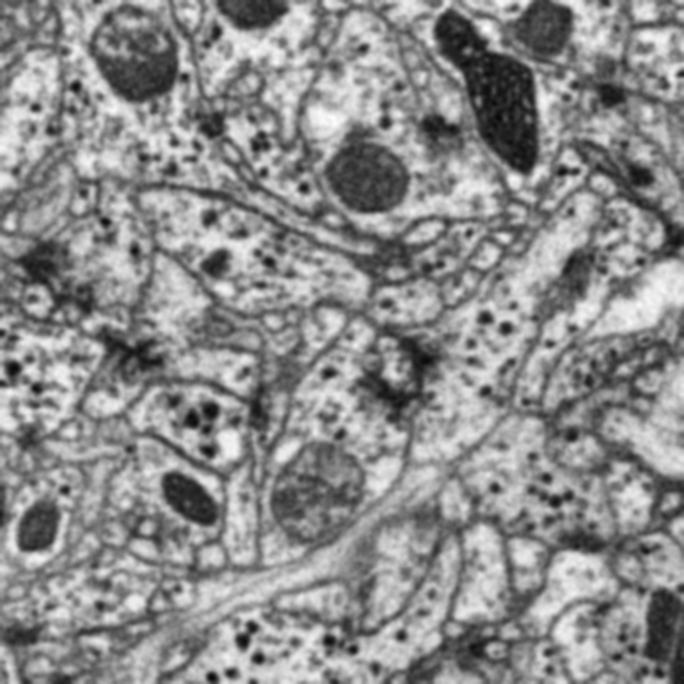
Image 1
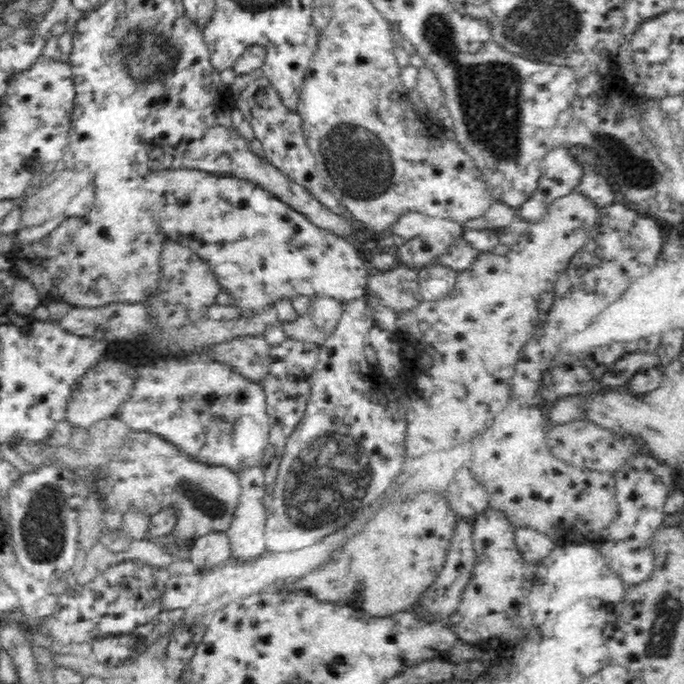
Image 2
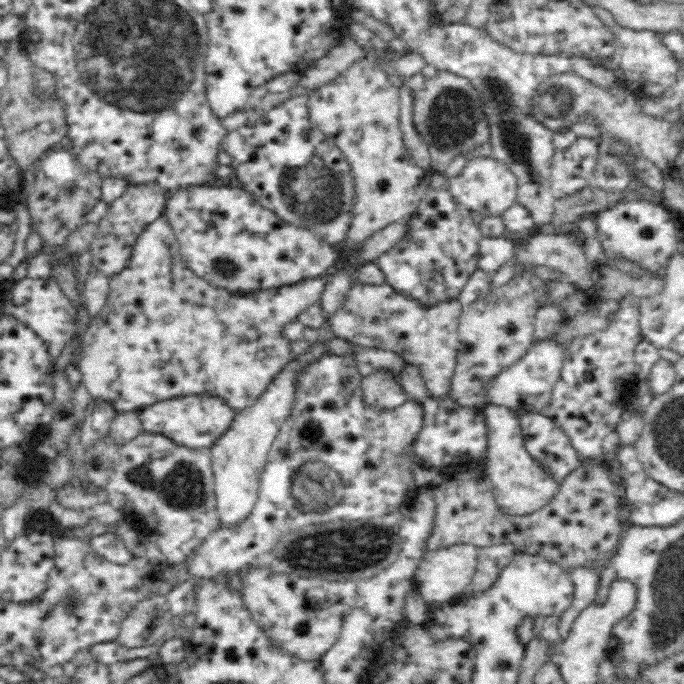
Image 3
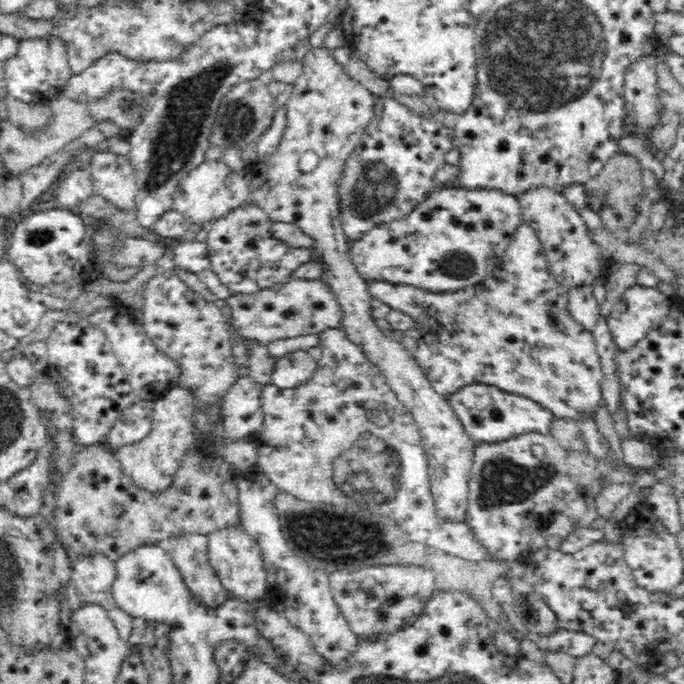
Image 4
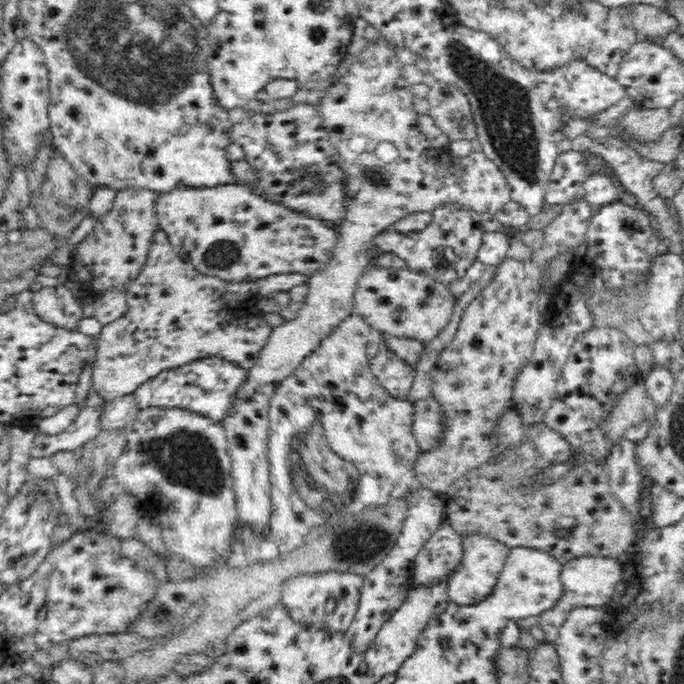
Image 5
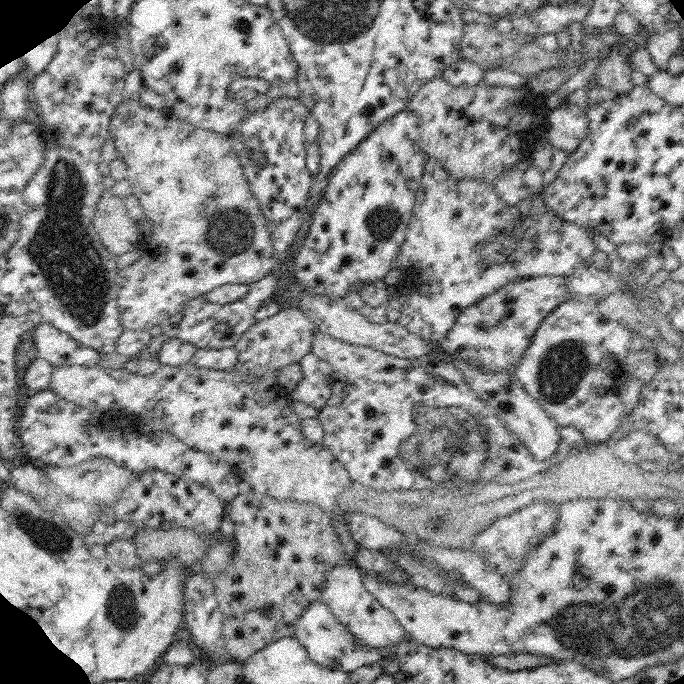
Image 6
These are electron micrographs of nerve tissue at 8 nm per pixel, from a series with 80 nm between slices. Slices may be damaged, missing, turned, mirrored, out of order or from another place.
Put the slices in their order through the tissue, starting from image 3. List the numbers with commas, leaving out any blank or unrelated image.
3, 4, 5, 6, 1, 2

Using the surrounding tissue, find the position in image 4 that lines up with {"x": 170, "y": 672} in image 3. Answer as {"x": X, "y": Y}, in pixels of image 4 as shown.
{"x": 513, "y": 664}

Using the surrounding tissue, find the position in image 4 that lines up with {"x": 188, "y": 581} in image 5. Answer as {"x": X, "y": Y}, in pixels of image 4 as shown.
{"x": 509, "y": 571}

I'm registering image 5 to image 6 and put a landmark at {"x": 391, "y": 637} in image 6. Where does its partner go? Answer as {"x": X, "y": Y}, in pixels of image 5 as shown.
{"x": 467, "y": 601}

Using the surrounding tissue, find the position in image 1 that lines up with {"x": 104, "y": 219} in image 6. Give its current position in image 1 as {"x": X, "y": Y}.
{"x": 451, "y": 91}

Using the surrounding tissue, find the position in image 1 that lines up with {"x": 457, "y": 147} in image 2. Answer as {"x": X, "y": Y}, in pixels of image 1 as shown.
{"x": 473, "y": 145}

